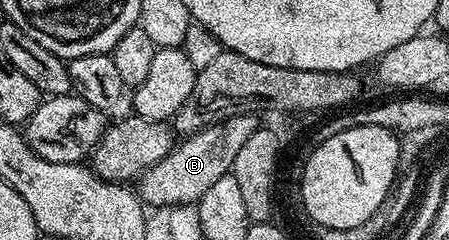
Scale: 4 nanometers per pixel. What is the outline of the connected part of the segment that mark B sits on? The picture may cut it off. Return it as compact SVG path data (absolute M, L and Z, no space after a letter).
M251 111L238 113L229 119L221 120L217 124L203 128L197 133L188 134L179 144L172 148L170 155L163 162L165 173L155 177L156 206L194 206L221 179L235 166L237 154L242 144L261 127L258 114Z

